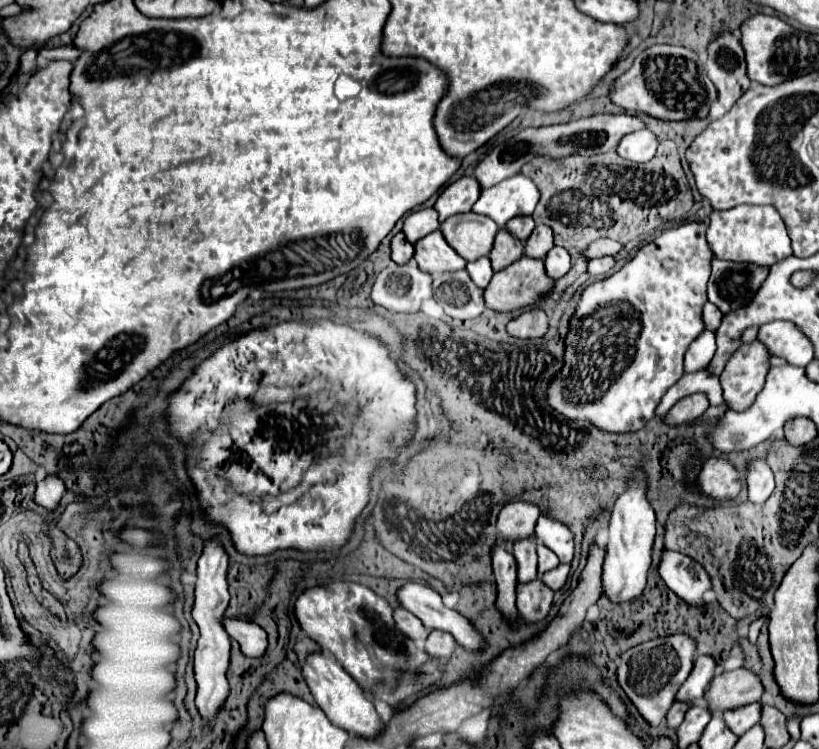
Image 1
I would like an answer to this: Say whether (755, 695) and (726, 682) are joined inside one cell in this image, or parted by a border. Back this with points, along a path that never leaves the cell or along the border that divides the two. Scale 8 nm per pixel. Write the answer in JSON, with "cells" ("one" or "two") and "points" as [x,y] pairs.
{"cells":"one","points":[[734,695]]}

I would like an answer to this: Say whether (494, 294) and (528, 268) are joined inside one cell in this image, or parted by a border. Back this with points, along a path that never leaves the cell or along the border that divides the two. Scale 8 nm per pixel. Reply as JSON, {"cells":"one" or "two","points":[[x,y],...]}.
{"cells":"one","points":[[512,287]]}

